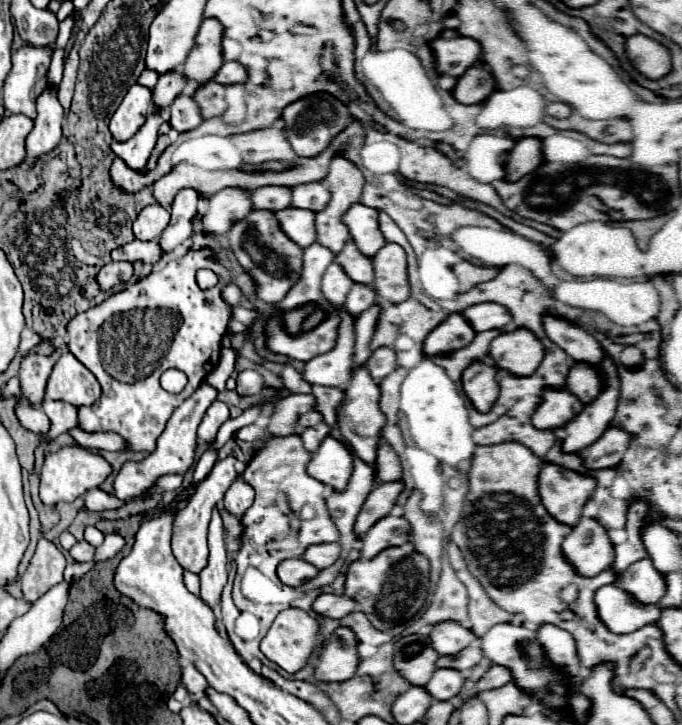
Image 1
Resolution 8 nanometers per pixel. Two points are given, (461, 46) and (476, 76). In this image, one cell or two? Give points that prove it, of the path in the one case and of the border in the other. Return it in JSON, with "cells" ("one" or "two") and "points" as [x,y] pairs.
{"cells":"two","points":[[458,78],[462,76],[462,74],[464,74],[464,72],[466,72],[468,68],[471,68],[472,66],[475,66],[475,63],[480,62]]}

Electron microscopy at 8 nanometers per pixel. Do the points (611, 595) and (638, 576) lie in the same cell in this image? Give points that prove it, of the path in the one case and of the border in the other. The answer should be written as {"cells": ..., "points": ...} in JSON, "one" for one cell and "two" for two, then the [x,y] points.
{"cells":"two","points":[[616,583],[616,586],[627,592],[627,595],[630,595],[631,599],[635,600],[635,603],[657,604]]}

